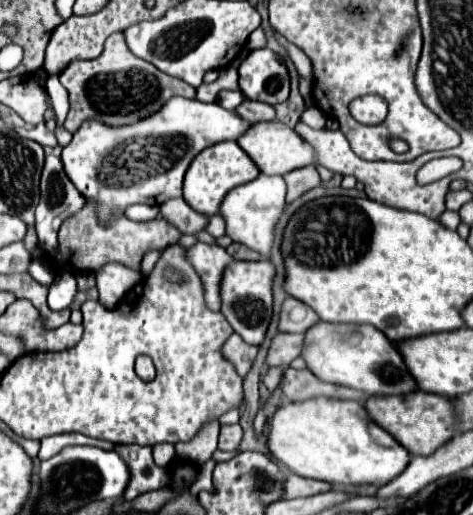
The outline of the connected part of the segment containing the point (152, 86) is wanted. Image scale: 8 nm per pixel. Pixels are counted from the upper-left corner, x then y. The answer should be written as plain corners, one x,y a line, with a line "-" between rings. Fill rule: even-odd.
113,33
105,41
105,51
93,61
71,61
59,73
61,85
69,91
69,113
65,119
65,129
75,133
79,125
87,119
99,119
107,125
127,125
135,123
151,113
159,111
165,101
173,95
195,97
195,89
181,79
161,73
151,63
135,57
121,33
-
113,117
113,119
111,119

